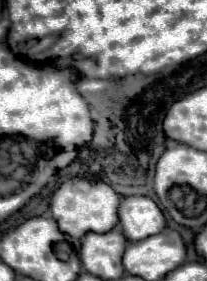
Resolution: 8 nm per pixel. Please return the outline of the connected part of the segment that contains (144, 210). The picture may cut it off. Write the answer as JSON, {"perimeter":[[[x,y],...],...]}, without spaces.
{"perimeter":[[[125,196],[119,202],[119,226],[129,242],[149,238],[165,228],[163,212],[147,196]]]}

